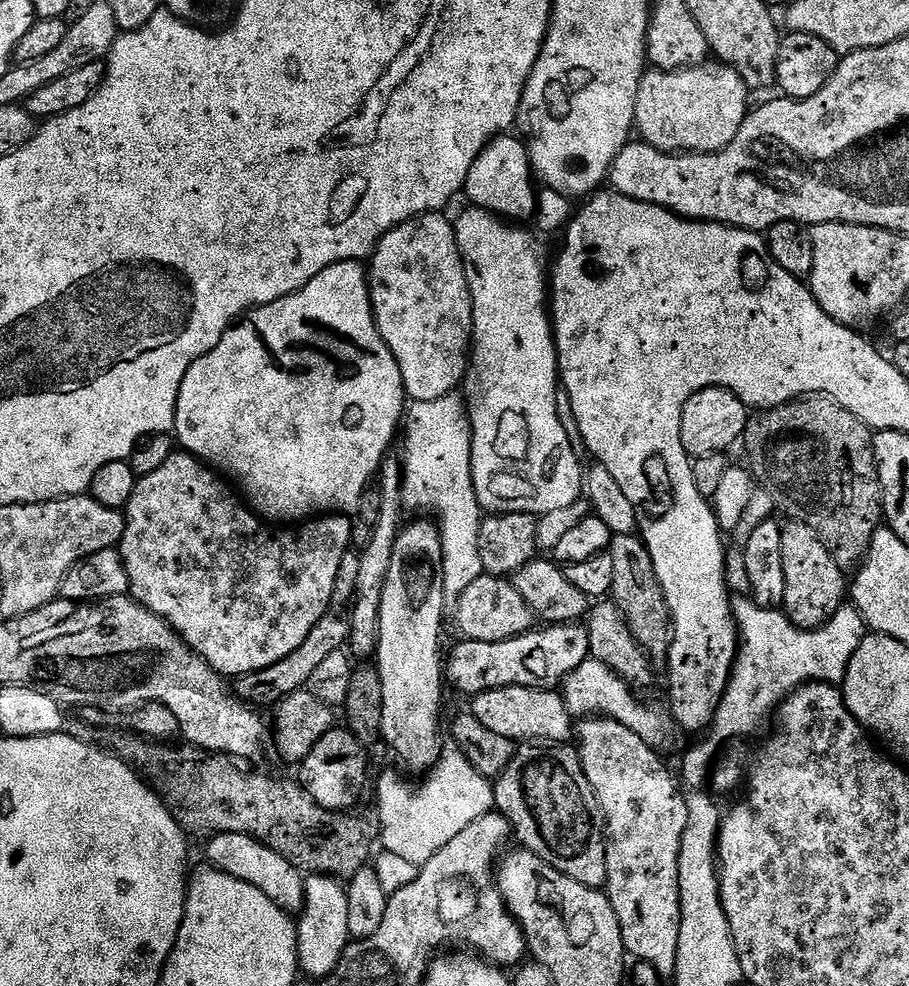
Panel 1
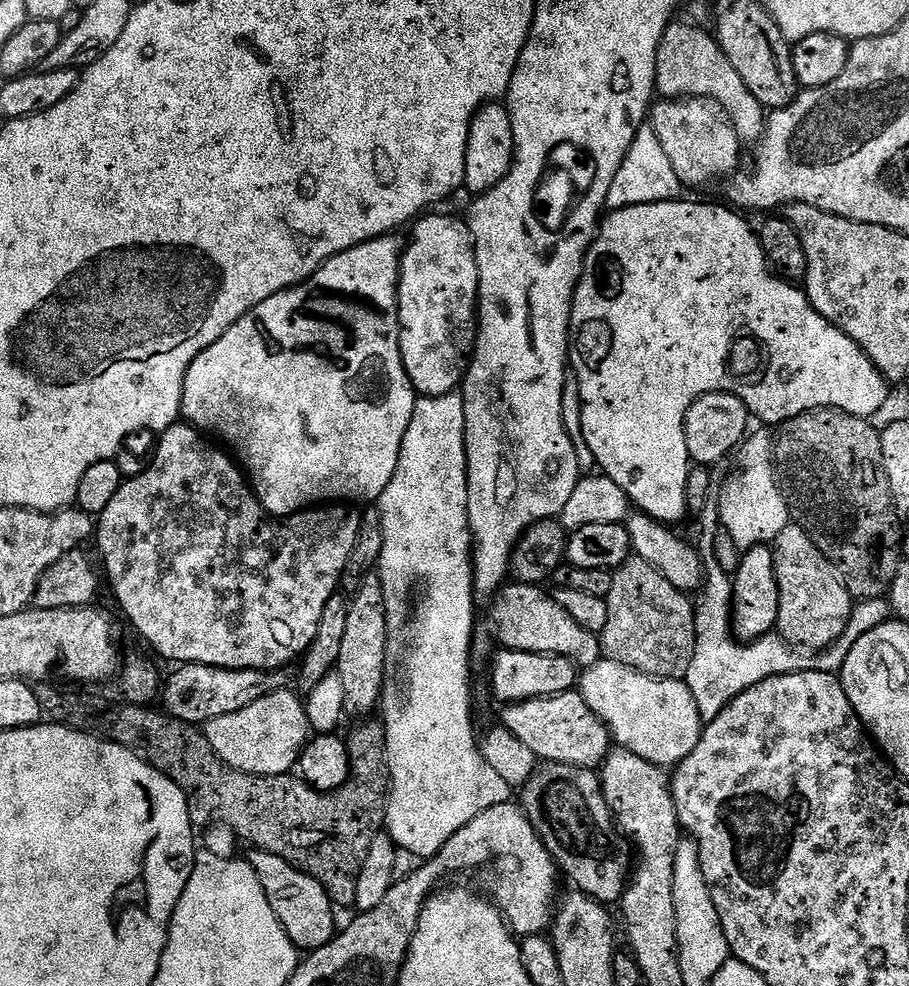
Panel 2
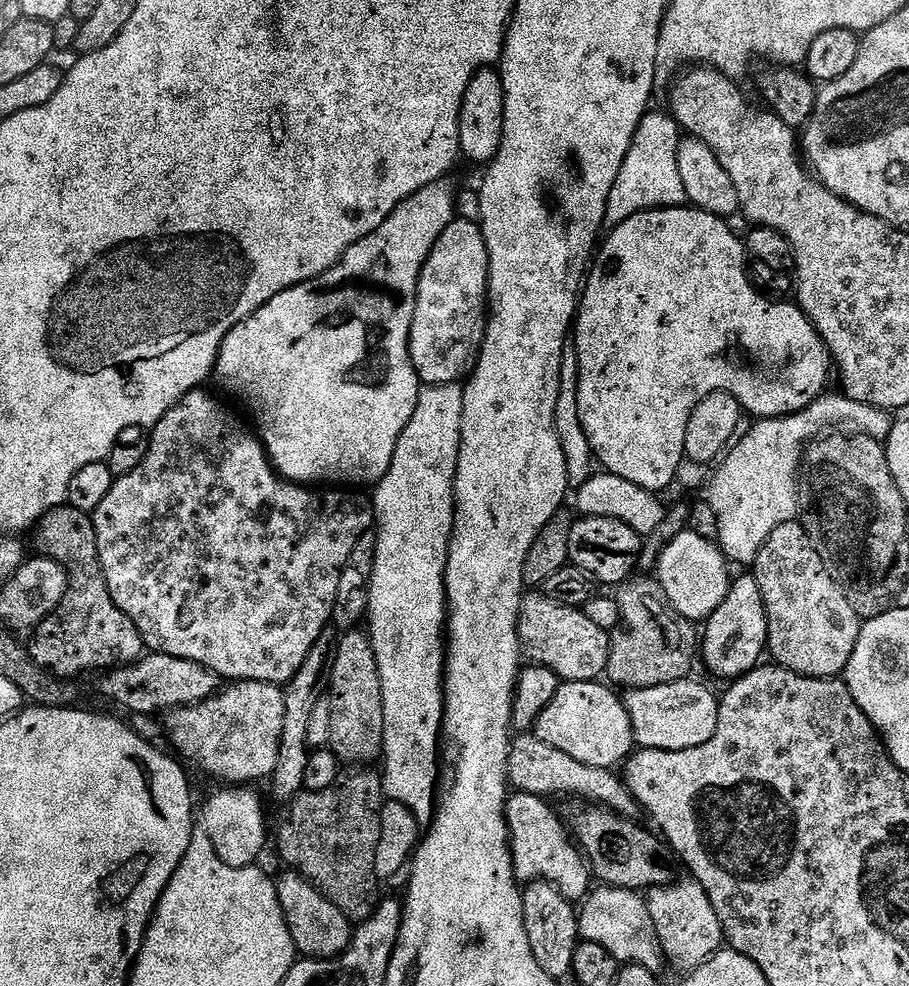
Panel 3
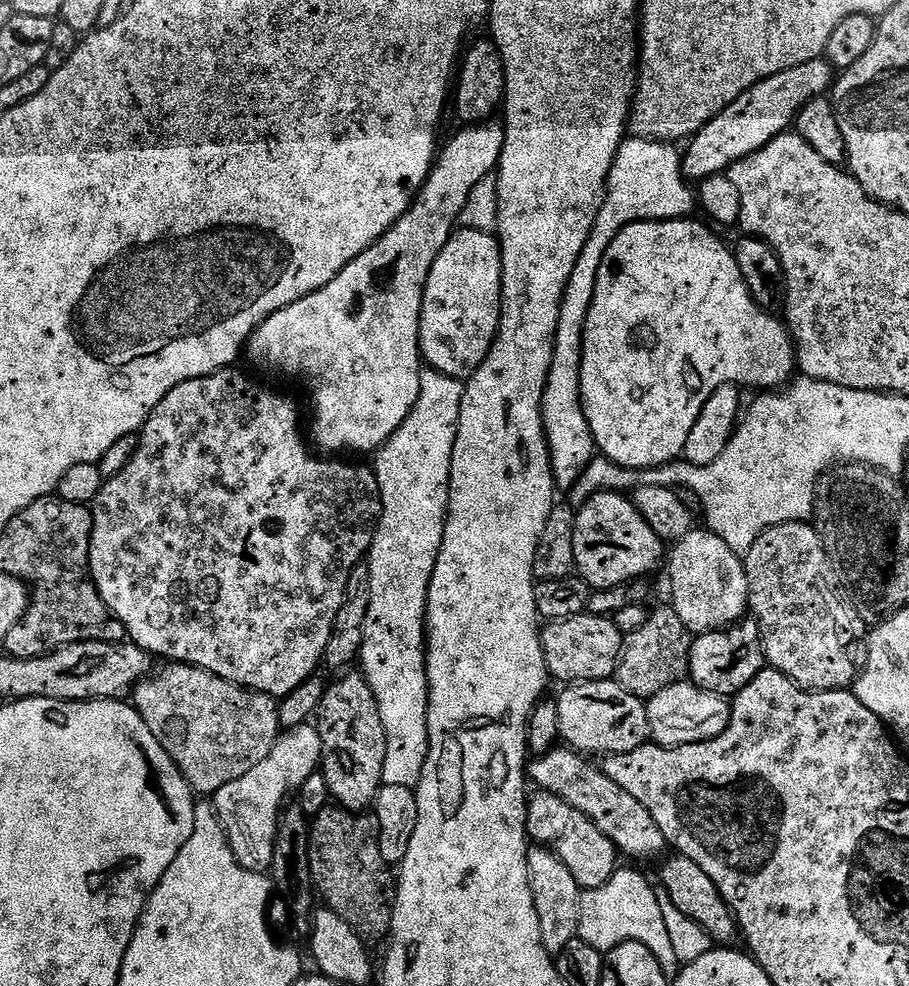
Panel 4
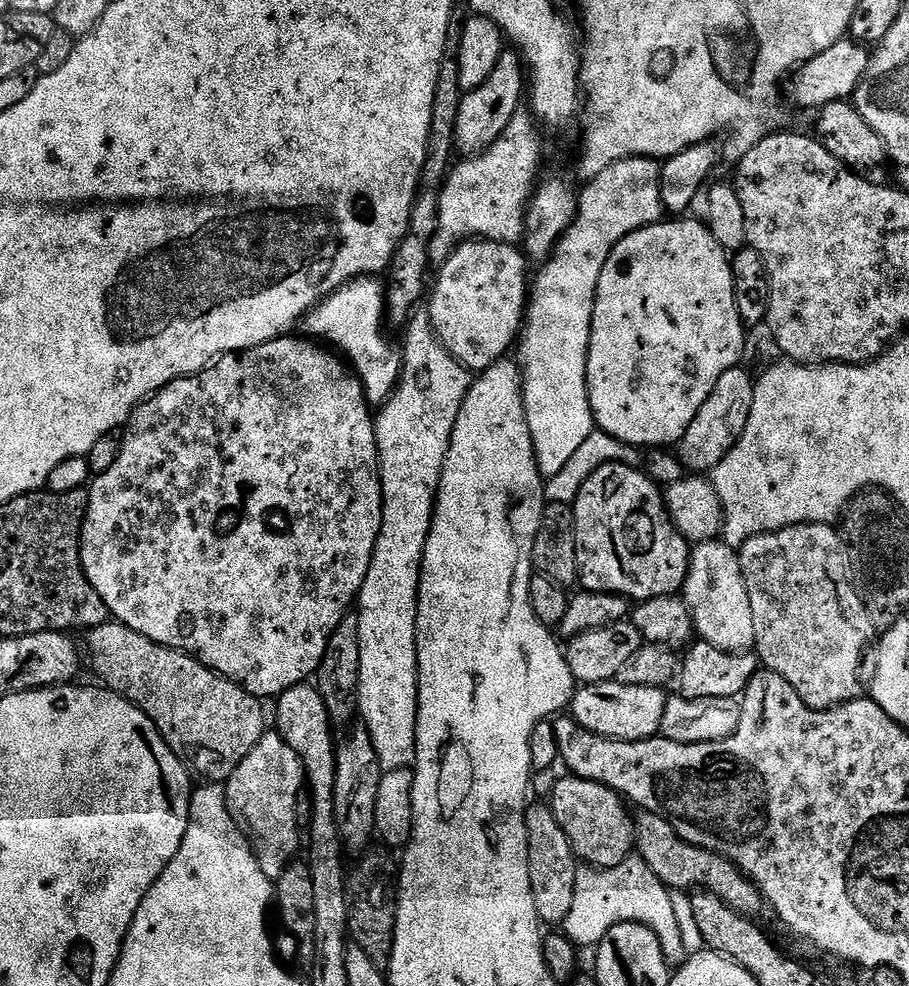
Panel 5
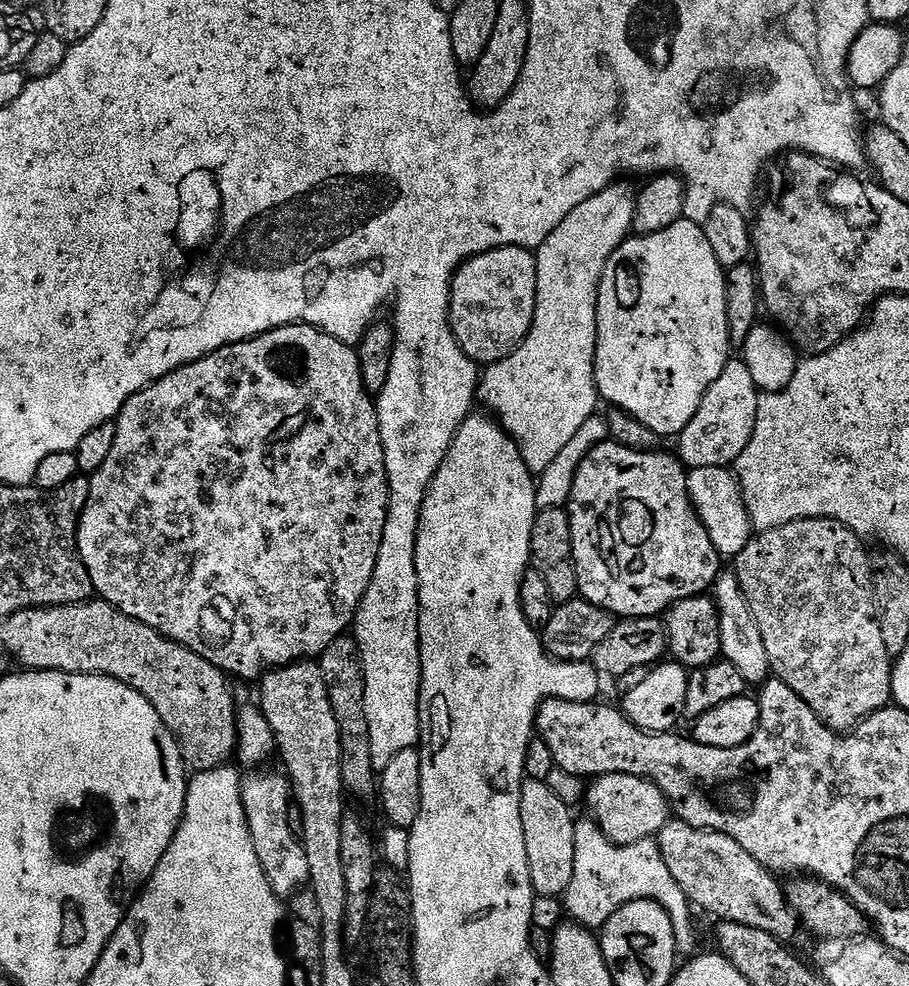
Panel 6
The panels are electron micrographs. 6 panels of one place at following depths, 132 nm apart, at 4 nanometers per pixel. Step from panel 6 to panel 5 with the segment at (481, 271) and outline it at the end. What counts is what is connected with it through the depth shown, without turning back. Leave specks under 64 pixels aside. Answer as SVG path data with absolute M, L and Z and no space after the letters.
M479 238L457 246L439 265L426 300L428 321L444 349L469 373L485 372L513 351L530 301L528 267L528 257L516 244Z

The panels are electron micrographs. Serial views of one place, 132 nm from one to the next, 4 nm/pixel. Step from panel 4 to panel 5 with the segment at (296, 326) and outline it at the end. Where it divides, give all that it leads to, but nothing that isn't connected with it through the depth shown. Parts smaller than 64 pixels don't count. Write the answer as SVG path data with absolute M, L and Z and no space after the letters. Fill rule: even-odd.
M505 50L498 58L498 66L474 90L463 93L461 104L458 106L458 116L456 124L455 147L465 157L471 158L480 155L490 146L502 138L506 126L521 111L520 99L526 96L526 65L519 52L515 50ZM357 278L348 284L343 284L337 292L332 292L326 299L321 300L302 321L302 328L309 332L305 332L309 337L327 342L337 353L346 357L352 371L364 383L364 393L369 405L372 406L383 405L391 396L396 383L400 381L402 371L402 356L397 345L395 348L384 337L385 285L381 281L379 284L376 280L379 279Z

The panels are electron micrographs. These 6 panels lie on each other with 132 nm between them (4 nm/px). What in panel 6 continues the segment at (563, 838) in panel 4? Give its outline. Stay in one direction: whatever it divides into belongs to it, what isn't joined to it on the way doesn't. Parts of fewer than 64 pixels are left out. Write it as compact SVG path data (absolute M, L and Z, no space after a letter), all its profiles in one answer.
M606 774L597 776L587 785L586 805L591 819L615 844L633 844L659 837L662 826L670 819L668 799L651 780L643 780L634 774Z

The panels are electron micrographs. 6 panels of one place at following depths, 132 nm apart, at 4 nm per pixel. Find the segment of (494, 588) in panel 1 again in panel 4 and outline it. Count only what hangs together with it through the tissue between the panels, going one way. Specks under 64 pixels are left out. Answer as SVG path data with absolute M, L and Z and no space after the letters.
M591 614L545 623L540 633L540 641L542 642L549 677L553 681L565 680L563 683L568 686L613 679L625 649L625 633L621 632L616 625L615 619Z

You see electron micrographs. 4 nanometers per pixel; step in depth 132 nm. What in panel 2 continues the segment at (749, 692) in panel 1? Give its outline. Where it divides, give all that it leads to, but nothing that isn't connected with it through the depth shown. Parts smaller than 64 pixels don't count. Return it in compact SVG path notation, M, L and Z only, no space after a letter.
M714 490L710 494L710 498L706 498L706 506L698 513L698 520L704 528L712 528L709 532L704 532L700 536L700 544L698 543L698 551L704 566L704 578L702 587L699 589L698 597L695 601L694 630L696 631L696 645L694 646L693 658L690 661L690 668L686 677L686 683L690 694L694 694L694 702L698 706L698 714L701 721L707 722L718 718L718 714L722 714L722 710L730 702L734 702L734 698L738 694L742 694L746 690L750 690L750 686L758 686L758 682L766 682L766 678L774 678L775 676L785 676L786 674L794 674L795 672L830 672L839 673L840 667L846 662L846 658L850 654L850 650L854 646L854 642L858 642L858 638L862 638L862 634L870 634L870 630L874 630L878 626L882 626L884 621L893 615L891 603L887 599L879 600L862 600L853 607L846 630L838 639L830 645L815 654L809 654L804 650L797 650L791 644L787 644L778 634L769 634L763 636L761 640L753 640L751 642L741 642L732 634L732 576L723 572L721 566L715 558L714 546L716 532L712 530L719 529L720 523L720 494Z

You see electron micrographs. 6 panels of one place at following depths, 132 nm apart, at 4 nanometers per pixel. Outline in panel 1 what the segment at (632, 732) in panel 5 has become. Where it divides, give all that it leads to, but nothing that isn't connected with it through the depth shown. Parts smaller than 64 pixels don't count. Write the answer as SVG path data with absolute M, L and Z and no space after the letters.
M510 686L486 690L471 697L470 704L471 716L478 718L482 726L513 742L547 742L552 746L564 746L574 736L574 717L568 713L563 695L556 690Z

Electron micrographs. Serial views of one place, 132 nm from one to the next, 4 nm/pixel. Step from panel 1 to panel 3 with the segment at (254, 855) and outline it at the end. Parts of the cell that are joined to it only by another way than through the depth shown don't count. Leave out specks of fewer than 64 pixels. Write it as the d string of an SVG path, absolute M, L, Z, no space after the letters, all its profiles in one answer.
M284 870L281 876L275 877L278 902L284 911L288 929L297 953L309 960L335 960L348 949L352 941L354 925L352 921L334 906L314 887L310 880L305 880L298 872Z

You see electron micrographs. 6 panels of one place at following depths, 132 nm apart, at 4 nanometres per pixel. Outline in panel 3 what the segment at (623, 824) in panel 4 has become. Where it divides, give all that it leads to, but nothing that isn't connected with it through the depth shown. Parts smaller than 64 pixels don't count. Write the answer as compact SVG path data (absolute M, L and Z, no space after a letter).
M520 734L513 739L508 751L508 783L517 792L545 798L577 796L577 801L598 804L627 818L639 817L642 812L627 784L613 769L586 766L586 762L577 762L575 758L570 758L570 754L562 754L562 750L546 746L546 742L534 734Z

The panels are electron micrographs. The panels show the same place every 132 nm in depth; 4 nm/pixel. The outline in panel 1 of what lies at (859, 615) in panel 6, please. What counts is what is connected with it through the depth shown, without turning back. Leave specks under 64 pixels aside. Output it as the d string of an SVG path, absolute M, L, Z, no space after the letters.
M788 520L781 527L780 533L782 534L782 567L786 570L786 598L782 610L799 628L821 628L846 602L845 569L840 568L838 562L834 562L830 550L822 546L818 534L814 534L814 530L810 530L808 524Z

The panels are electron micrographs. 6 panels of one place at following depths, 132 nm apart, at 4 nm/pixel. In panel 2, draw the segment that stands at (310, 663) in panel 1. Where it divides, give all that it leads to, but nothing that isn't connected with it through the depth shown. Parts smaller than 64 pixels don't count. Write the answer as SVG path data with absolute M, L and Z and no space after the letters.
M181 664L175 670L177 672L169 680L167 677L162 684L163 711L167 715L176 716L182 722L197 726L203 726L214 718L222 718L222 714L238 714L238 710L246 710L246 706L258 702L258 698L266 698L289 687L287 671L271 668L254 670L253 668L215 668L205 664Z

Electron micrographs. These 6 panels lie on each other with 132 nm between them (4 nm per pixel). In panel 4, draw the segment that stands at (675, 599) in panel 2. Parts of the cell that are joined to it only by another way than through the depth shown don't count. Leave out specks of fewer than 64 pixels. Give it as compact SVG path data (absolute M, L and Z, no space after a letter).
M675 608L653 609L643 626L625 635L625 649L616 668L617 683L636 697L649 700L668 686L685 681L693 639L693 633L678 617Z

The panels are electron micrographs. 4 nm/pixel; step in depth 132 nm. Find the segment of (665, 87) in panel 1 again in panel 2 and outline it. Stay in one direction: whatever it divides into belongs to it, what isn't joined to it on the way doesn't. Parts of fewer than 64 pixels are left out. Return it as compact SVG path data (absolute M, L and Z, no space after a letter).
M695 98L653 103L650 125L685 189L704 188L715 180L727 181L741 167L742 145L734 126L711 103Z

